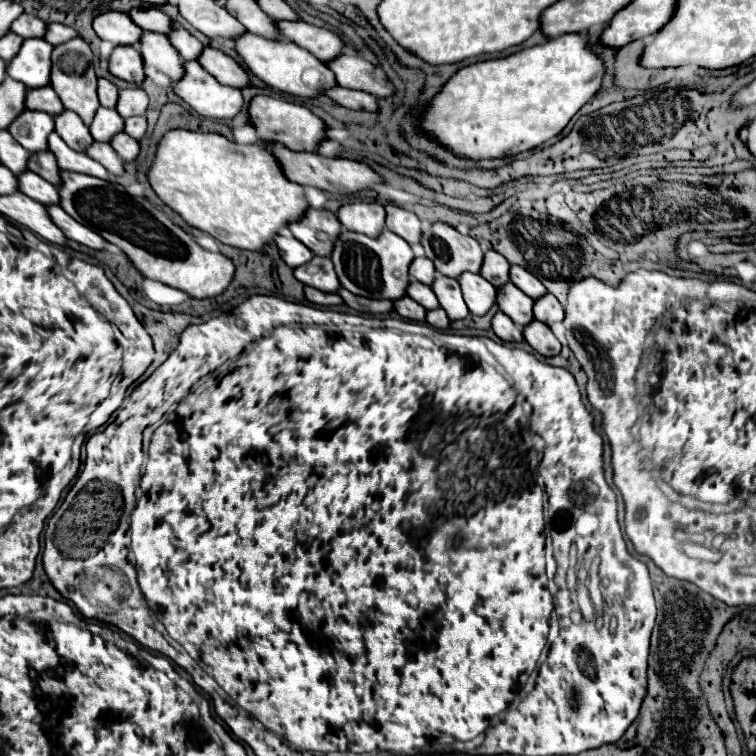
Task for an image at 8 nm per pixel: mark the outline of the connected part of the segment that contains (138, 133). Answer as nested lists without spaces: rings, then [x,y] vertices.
[[[134,116],[134,118],[128,118],[128,120],[126,120],[126,128],[124,128],[124,132],[130,134],[132,138],[142,140],[144,134],[146,134],[146,130],[148,130],[146,116]]]

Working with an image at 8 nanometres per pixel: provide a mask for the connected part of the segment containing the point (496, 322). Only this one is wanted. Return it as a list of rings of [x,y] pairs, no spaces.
[[[496,312],[492,318],[492,330],[494,334],[504,340],[504,342],[522,342],[522,330],[504,314],[504,312]]]

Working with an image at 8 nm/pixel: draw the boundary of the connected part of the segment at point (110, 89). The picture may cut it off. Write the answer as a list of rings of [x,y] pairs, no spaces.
[[[98,78],[98,98],[104,108],[114,108],[118,102],[118,94],[120,94],[120,90],[116,84],[112,84],[106,78]]]

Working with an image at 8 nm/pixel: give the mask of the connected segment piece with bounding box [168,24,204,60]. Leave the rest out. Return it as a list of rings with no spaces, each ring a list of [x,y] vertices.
[[[174,24],[172,32],[170,32],[170,42],[174,44],[174,48],[178,48],[178,52],[182,54],[184,60],[198,60],[198,56],[202,54],[204,46],[200,40],[196,40],[188,30],[184,30],[180,24]]]

